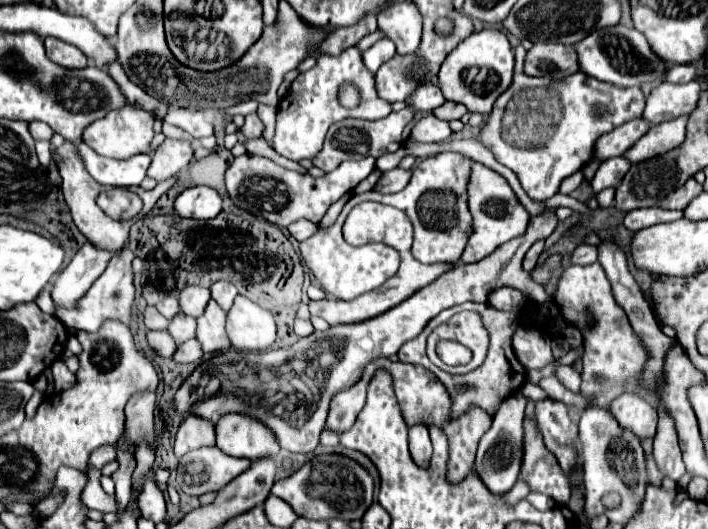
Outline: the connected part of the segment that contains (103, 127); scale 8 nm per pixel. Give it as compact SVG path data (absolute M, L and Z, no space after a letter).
M128 106L128 108L122 108L120 112L110 112L104 120L98 120L96 124L90 124L84 130L84 142L100 156L122 160L150 150L150 142L154 138L152 126L154 126L154 118L146 110L142 110L140 106Z

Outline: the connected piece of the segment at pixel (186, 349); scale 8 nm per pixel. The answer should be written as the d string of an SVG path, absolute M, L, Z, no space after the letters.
M192 338L192 340L188 340L188 342L184 342L184 344L180 344L178 348L176 348L176 352L174 352L174 360L176 362L180 362L180 364L190 364L190 362L196 362L196 360L200 360L204 354L200 352L200 344L196 344L196 338Z

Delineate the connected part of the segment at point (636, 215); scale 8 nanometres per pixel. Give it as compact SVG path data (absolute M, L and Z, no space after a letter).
M640 208L640 210L630 210L624 216L624 226L636 232L640 228L648 228L660 222L672 222L680 218L682 218L682 212L672 212L672 210L662 210L662 208Z

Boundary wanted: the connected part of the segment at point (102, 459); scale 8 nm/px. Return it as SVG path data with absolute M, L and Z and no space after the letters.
M114 444L112 446L100 446L90 456L90 464L96 468L102 468L106 462L112 462L112 460L116 460L116 446Z

